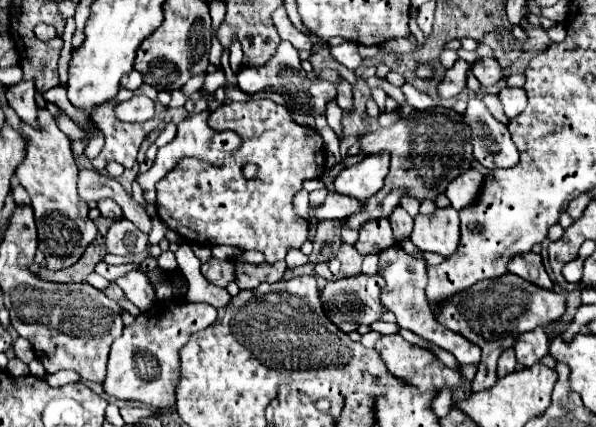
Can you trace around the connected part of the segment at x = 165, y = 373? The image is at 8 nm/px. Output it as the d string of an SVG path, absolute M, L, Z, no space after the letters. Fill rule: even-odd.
M168 301L156 303L150 311L144 311L136 321L124 327L122 337L112 343L108 357L108 377L102 383L106 395L116 399L140 401L148 407L172 407L178 385L178 351L188 343L188 339L210 327L216 319L216 309L206 303L184 303Z

